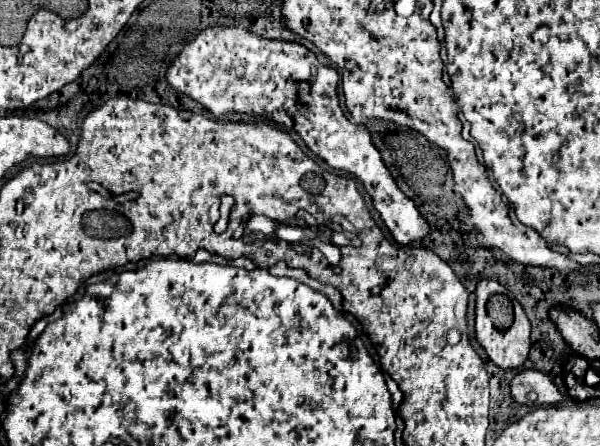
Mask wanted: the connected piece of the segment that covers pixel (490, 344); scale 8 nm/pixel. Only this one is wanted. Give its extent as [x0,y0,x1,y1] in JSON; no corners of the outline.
[476,279,530,369]

